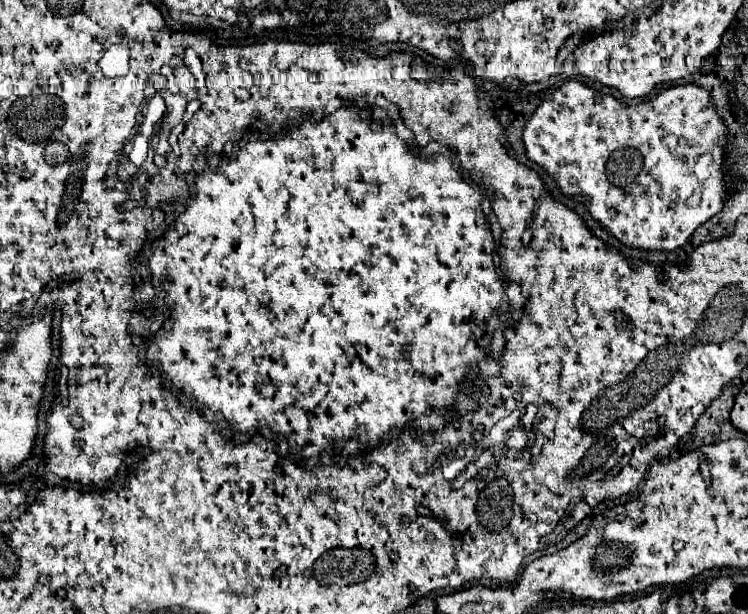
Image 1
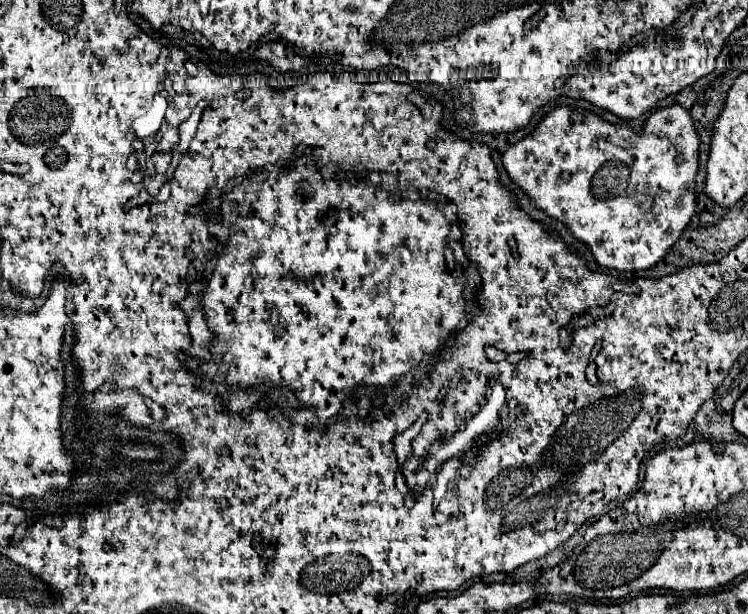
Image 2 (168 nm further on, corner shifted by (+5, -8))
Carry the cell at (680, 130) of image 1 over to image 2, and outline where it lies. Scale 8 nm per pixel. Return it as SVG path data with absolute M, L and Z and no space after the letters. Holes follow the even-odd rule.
M679 104L675 106L669 106L669 108L661 108L657 112L653 112L649 116L649 120L645 122L643 130L635 132L631 126L627 124L611 124L603 118L599 118L597 114L589 112L589 110L571 110L569 106L557 106L555 110L551 110L541 122L539 126L527 136L523 138L521 142L513 144L511 148L507 148L507 152L503 154L503 166L509 174L509 178L527 194L527 198L535 204L535 208L543 210L549 218L553 220L559 220L567 226L567 230L573 234L573 238L577 238L579 242L587 244L595 262L599 266L605 266L605 268L615 268L615 270L647 270L651 266L655 266L665 254L667 250L679 240L681 232L685 230L685 226L689 224L689 220L693 218L695 214L695 192L693 192L693 184L695 184L695 174L697 174L697 150L699 150L699 136L695 132L695 126L693 126L693 118L689 114L689 110L681 108Z

